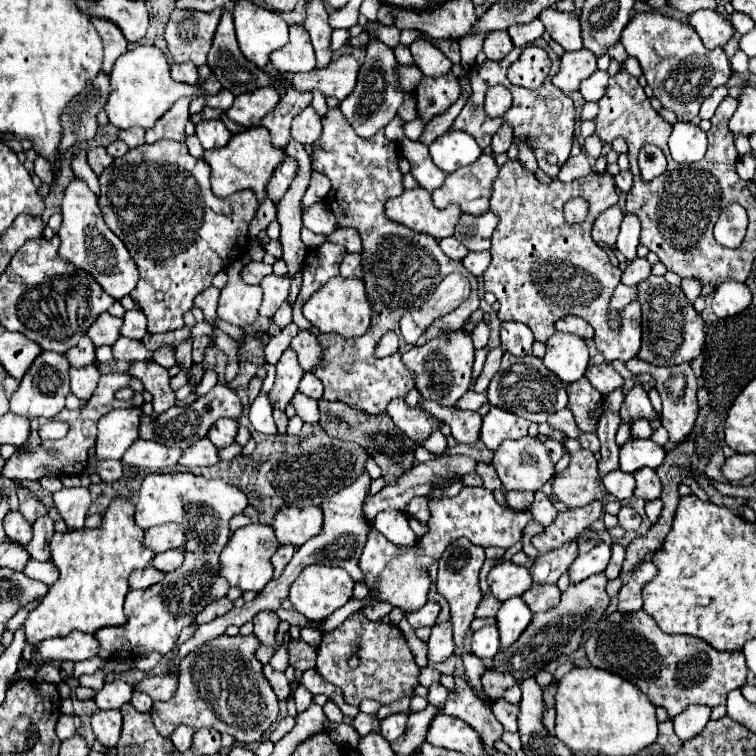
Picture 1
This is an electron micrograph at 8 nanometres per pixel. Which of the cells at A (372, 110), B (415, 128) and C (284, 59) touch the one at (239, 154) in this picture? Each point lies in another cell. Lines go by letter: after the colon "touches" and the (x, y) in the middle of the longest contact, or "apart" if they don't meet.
A: apart
B: apart
C: apart

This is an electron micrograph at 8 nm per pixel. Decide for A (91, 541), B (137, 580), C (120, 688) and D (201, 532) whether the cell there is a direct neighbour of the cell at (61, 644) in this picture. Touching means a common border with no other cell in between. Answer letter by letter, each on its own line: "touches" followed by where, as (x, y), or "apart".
A: touches (65, 636)
B: apart
C: apart
D: touches (97, 643)

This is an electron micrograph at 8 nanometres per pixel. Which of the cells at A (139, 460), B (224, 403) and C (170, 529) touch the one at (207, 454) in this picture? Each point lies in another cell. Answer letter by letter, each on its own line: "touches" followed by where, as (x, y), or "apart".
A: touches (180, 458)
B: touches (195, 442)
C: apart

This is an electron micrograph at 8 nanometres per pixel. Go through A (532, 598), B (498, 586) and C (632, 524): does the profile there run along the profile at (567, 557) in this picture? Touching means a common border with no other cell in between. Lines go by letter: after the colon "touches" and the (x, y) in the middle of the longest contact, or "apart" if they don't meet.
A: touches (544, 583)
B: touches (530, 574)
C: apart

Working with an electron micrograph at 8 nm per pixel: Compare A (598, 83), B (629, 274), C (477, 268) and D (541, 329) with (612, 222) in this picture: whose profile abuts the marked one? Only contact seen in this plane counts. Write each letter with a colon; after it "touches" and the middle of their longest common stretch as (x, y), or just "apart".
A: apart
B: apart
C: apart
D: touches (595, 218)

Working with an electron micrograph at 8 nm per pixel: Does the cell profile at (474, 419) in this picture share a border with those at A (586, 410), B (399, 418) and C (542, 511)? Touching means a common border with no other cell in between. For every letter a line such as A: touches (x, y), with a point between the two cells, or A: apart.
A: apart
B: touches (430, 413)
C: apart

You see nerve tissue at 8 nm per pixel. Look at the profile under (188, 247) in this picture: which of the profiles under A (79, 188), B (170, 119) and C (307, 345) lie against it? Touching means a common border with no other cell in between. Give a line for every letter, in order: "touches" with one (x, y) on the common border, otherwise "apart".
A: touches (121, 241)
B: touches (164, 139)
C: apart

